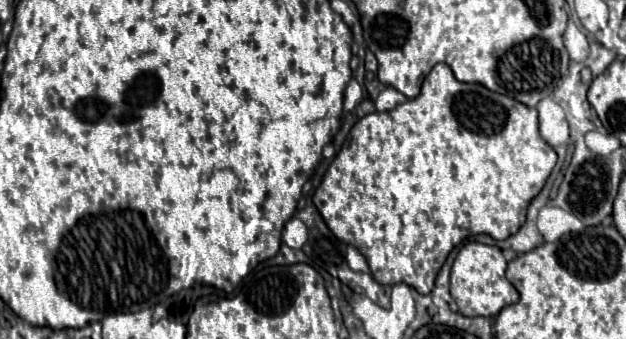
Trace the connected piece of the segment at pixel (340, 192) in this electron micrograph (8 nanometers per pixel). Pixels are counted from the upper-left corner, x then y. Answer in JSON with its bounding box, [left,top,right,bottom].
[314,64,556,294]

